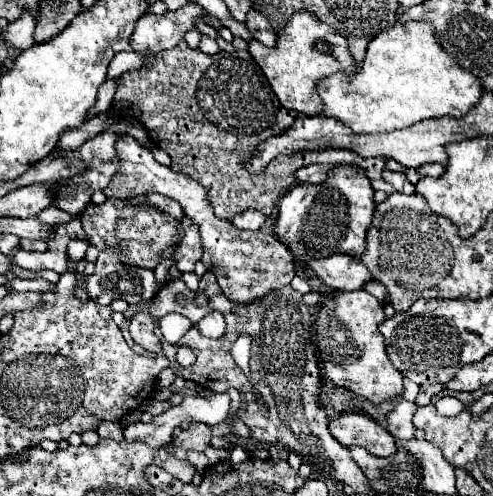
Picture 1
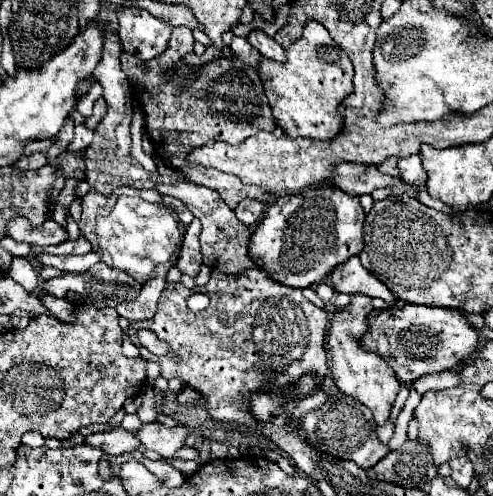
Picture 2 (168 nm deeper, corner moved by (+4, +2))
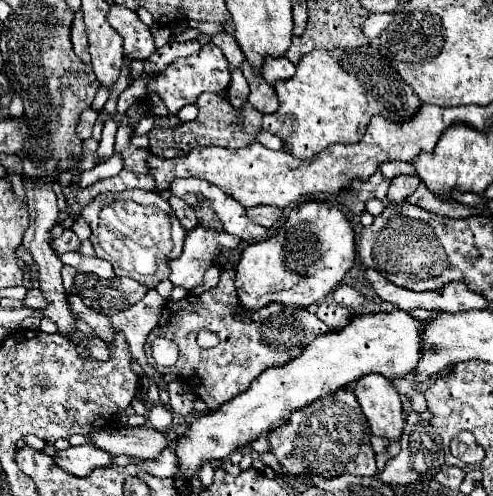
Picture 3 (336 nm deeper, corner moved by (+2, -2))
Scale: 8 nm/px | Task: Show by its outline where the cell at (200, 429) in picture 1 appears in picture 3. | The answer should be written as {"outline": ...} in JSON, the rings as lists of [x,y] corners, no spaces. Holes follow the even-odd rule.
{"outline":[[[110,427],[92,433],[92,445],[112,455],[132,455],[140,459],[156,459],[168,449],[168,437],[152,427]]]}

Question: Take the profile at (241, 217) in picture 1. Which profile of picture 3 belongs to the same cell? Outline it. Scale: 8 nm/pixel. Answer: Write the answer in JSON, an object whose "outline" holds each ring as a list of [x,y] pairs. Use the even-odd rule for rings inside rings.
{"outline":[[[258,205],[252,209],[246,209],[246,215],[248,215],[248,219],[252,219],[254,223],[258,223],[262,227],[272,227],[280,219],[282,209],[272,207],[272,205]]]}

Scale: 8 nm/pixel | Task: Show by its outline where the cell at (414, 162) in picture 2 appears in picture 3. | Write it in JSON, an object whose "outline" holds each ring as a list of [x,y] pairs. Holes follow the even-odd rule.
{"outline":[[[416,175],[394,177],[390,183],[390,189],[388,189],[388,201],[390,203],[402,203],[404,197],[412,195],[418,185],[420,185],[420,177],[416,177]]]}

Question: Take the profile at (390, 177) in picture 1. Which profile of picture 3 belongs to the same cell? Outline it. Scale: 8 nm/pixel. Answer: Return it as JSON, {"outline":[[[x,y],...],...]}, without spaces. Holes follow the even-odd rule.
{"outline":[[[388,161],[380,167],[380,171],[386,179],[394,179],[396,175],[402,175],[402,173],[406,173],[406,175],[414,173],[414,165],[412,163],[402,163],[402,161]]]}

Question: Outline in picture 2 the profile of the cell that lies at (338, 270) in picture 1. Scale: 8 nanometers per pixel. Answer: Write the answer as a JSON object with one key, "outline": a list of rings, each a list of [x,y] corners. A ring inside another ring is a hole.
{"outline":[[[350,257],[346,265],[334,269],[330,283],[338,293],[364,293],[368,297],[384,299],[386,305],[394,305],[398,301],[398,297],[380,279],[376,279],[366,267],[362,267],[358,257]]]}

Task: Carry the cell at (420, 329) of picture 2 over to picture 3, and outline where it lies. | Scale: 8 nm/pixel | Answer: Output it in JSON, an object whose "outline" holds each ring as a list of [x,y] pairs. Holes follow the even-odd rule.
{"outline":[[[394,309],[390,313],[358,315],[344,329],[316,337],[316,341],[312,341],[300,357],[292,359],[288,365],[266,369],[244,393],[236,395],[232,401],[226,401],[220,405],[220,409],[196,419],[188,433],[178,439],[178,475],[192,479],[206,459],[226,459],[234,449],[244,447],[258,437],[266,437],[272,429],[286,425],[288,417],[296,409],[304,409],[316,399],[336,393],[362,375],[380,373],[388,379],[414,375],[420,353],[424,351],[424,325],[426,321]]]}

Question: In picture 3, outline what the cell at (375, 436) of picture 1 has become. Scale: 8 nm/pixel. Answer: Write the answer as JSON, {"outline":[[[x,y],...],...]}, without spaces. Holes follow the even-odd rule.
{"outline":[[[340,389],[332,395],[320,397],[312,405],[292,413],[290,421],[274,429],[270,439],[270,451],[278,457],[280,465],[290,475],[320,475],[336,477],[344,473],[352,475],[376,475],[376,453],[370,445],[368,421],[350,389]]]}

